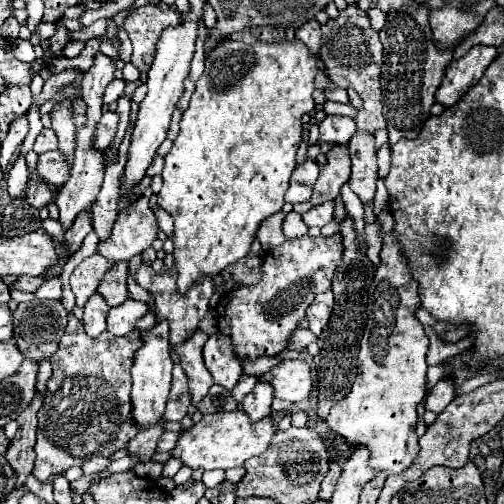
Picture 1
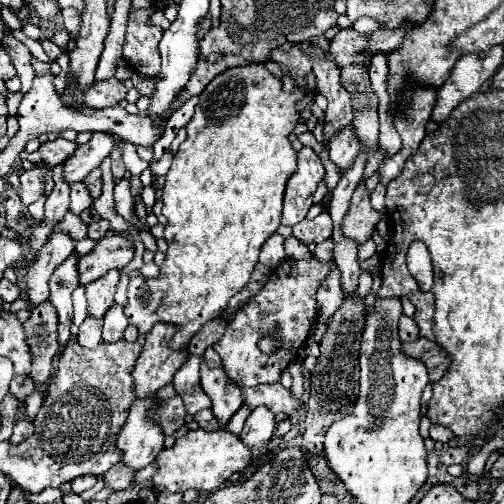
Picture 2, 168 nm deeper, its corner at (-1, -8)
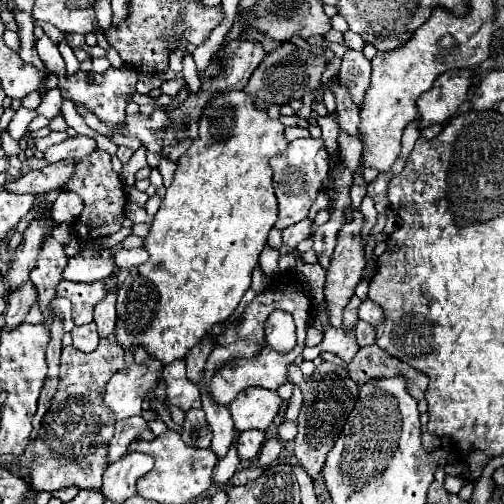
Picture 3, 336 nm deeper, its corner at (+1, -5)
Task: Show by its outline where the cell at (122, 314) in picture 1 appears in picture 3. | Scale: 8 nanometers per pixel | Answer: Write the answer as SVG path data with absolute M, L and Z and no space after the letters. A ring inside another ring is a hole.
M108 293L94 309L94 321L98 325L98 335L108 337L116 329L116 293Z

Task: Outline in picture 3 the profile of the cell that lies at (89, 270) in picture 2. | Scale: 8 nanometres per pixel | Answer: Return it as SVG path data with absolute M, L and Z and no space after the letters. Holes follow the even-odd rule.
M84 249L68 259L68 265L62 275L68 281L94 283L110 277L114 271L116 265L110 249Z

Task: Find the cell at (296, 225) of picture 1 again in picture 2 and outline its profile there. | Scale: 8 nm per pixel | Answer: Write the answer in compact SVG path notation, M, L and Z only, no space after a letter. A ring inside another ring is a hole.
M292 236L284 240L284 248L286 248L286 256L294 258L294 260L302 260L302 258L312 258L308 246L298 244L298 240L294 240Z

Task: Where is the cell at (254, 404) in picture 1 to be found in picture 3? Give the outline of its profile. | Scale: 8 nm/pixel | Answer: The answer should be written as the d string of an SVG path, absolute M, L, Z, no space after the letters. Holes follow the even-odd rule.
M248 429L248 431L240 433L240 437L238 437L240 459L256 459L264 441L266 441L266 431Z

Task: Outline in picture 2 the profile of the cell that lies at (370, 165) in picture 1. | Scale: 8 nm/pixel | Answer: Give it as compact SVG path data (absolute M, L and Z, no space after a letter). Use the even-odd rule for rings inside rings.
M360 182L350 200L350 208L342 220L342 234L346 238L356 240L358 244L364 244L376 230L376 224L380 222L382 216L384 216L382 212L372 210L370 194L368 194L364 182Z

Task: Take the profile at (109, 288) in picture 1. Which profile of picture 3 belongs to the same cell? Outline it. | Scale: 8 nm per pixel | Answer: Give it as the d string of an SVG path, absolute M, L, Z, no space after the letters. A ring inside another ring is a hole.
M60 281L56 291L58 297L68 297L72 301L72 319L76 325L90 323L96 303L108 295L104 281L96 281L96 283Z

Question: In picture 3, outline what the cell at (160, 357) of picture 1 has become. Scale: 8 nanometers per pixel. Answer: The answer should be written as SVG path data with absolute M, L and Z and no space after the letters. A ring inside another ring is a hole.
M140 451L124 453L120 461L114 461L112 465L106 467L102 493L106 495L106 499L112 499L114 503L122 503L128 497L134 497L138 477L148 473L152 465L154 465L152 455L146 455Z

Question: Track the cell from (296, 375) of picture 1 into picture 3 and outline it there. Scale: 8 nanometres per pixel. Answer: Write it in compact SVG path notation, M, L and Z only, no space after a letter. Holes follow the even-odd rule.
M244 389L236 401L232 401L230 415L234 421L234 427L240 431L246 429L268 429L272 419L278 415L280 407L280 395L270 389Z

